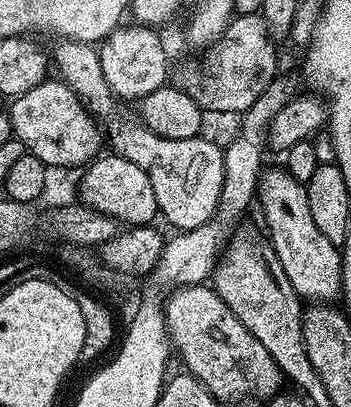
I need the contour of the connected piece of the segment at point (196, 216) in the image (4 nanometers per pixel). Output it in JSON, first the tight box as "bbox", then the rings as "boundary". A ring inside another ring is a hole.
{"bbox":[52,38,225,232],"boundary":[[[67,38],[57,44],[59,46],[52,50],[52,62],[56,67],[56,74],[58,70],[57,77],[66,85],[71,86],[76,92],[76,96],[85,104],[87,110],[94,115],[99,123],[104,124],[104,134],[108,139],[109,149],[118,157],[139,166],[148,176],[148,180],[152,180],[152,192],[156,192],[159,215],[163,219],[166,217],[175,226],[173,229],[178,232],[200,228],[201,225],[206,224],[217,213],[221,189],[224,188],[225,156],[223,147],[221,145],[218,147],[212,139],[205,138],[205,136],[176,140],[152,132],[152,128],[145,126],[141,117],[134,115],[133,118],[122,107],[125,105],[112,92],[108,80],[104,80],[104,72],[100,68],[100,60],[98,59],[98,50],[91,43],[77,42]]]}

